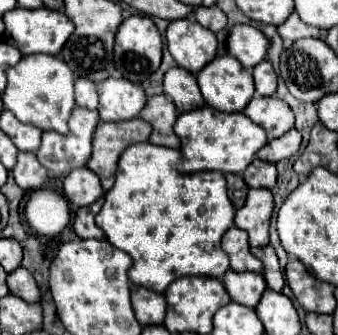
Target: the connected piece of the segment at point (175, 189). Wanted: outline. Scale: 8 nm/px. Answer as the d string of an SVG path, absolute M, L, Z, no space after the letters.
M148 141L130 145L118 161L116 183L110 189L110 193L106 193L102 211L96 215L96 225L106 233L106 239L114 247L126 251L132 257L128 279L134 285L148 287L156 293L164 293L172 281L186 275L220 279L230 267L228 255L220 247L224 231L234 221L234 207L228 199L226 179L218 171L198 171L186 175L180 171L180 161L182 161L180 149L158 147Z

